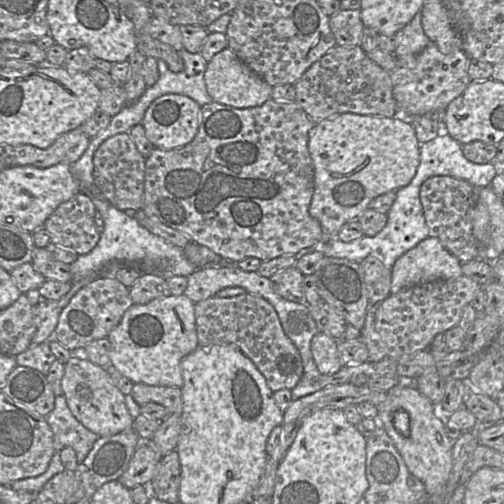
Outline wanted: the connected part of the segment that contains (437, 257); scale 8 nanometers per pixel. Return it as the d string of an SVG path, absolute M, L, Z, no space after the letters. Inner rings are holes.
M428 237L400 256L391 268L391 294L411 285L462 276L462 263L435 237Z

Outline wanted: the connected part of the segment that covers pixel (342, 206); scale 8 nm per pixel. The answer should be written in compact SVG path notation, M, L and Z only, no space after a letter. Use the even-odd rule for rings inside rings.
M345 112L315 123L308 140L308 150L314 166L314 192L309 213L319 221L323 236L336 237L344 224L357 220L369 208L372 199L409 184L419 166L420 144L412 124L401 116Z

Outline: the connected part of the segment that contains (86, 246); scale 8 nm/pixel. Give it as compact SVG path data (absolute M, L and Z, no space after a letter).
M79 192L50 215L44 228L53 244L78 255L87 254L98 244L101 235L97 230L95 214L92 199Z

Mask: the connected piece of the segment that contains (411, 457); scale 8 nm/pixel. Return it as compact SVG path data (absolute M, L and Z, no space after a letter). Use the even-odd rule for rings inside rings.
M397 384L388 391L386 400L378 407L377 420L402 456L409 472L421 480L428 496L441 491L452 469L451 440L445 432L444 422L436 417L434 404L413 385ZM404 410L409 415L409 432L401 434L394 426L393 413Z

